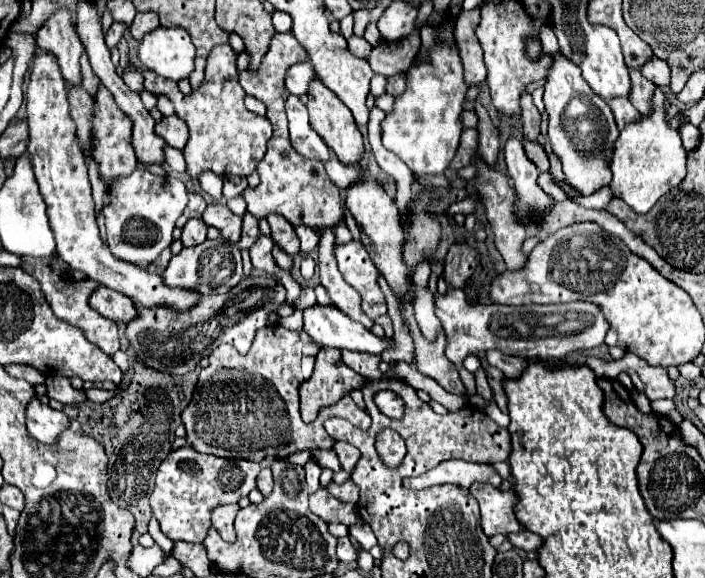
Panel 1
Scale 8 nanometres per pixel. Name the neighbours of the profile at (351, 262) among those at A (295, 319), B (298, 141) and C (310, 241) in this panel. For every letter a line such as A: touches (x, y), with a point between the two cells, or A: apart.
A: apart
B: apart
C: apart

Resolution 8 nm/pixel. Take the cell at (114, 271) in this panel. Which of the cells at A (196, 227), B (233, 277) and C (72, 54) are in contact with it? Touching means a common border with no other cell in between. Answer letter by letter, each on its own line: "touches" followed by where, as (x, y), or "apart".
A: apart
B: touches (179, 288)
C: touches (56, 61)

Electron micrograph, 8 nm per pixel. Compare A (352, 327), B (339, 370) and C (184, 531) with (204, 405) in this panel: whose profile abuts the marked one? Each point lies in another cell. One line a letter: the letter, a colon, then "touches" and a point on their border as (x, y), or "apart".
A: touches (308, 335)
B: touches (319, 411)
C: touches (221, 456)

